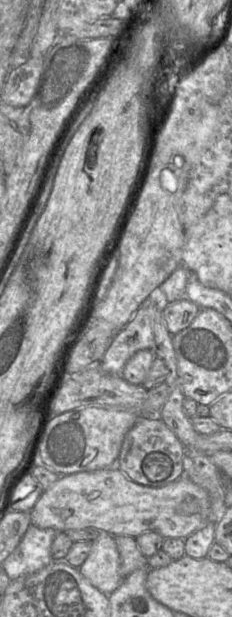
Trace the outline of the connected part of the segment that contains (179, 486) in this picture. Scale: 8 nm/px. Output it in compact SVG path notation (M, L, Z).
M116 464L113 468L60 475L49 489L43 491L30 511L30 519L31 524L38 528L52 528L58 532L96 528L113 536L136 538L153 531L163 538L186 539L210 523L209 513L207 491L185 474L163 487L155 488L130 480Z

